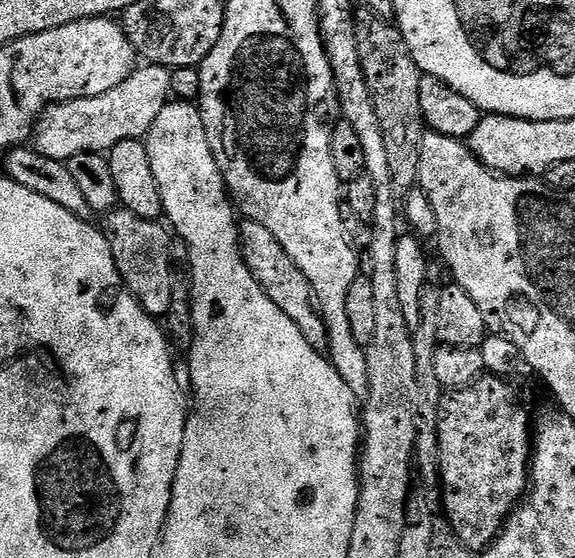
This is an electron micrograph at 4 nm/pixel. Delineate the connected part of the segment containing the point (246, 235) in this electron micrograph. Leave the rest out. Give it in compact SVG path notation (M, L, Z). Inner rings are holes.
M245 219L240 224L240 249L244 255L244 265L248 267L253 278L264 287L270 302L274 302L274 306L278 306L278 310L282 310L282 314L286 314L286 318L290 318L290 322L294 322L294 326L302 330L302 338L306 338L310 346L314 346L319 352L327 353L328 331L314 303L310 282L306 282L306 274L302 274L298 266L294 266L294 258L290 258L290 254L282 250L278 238L274 238L274 234L266 230L266 226Z

